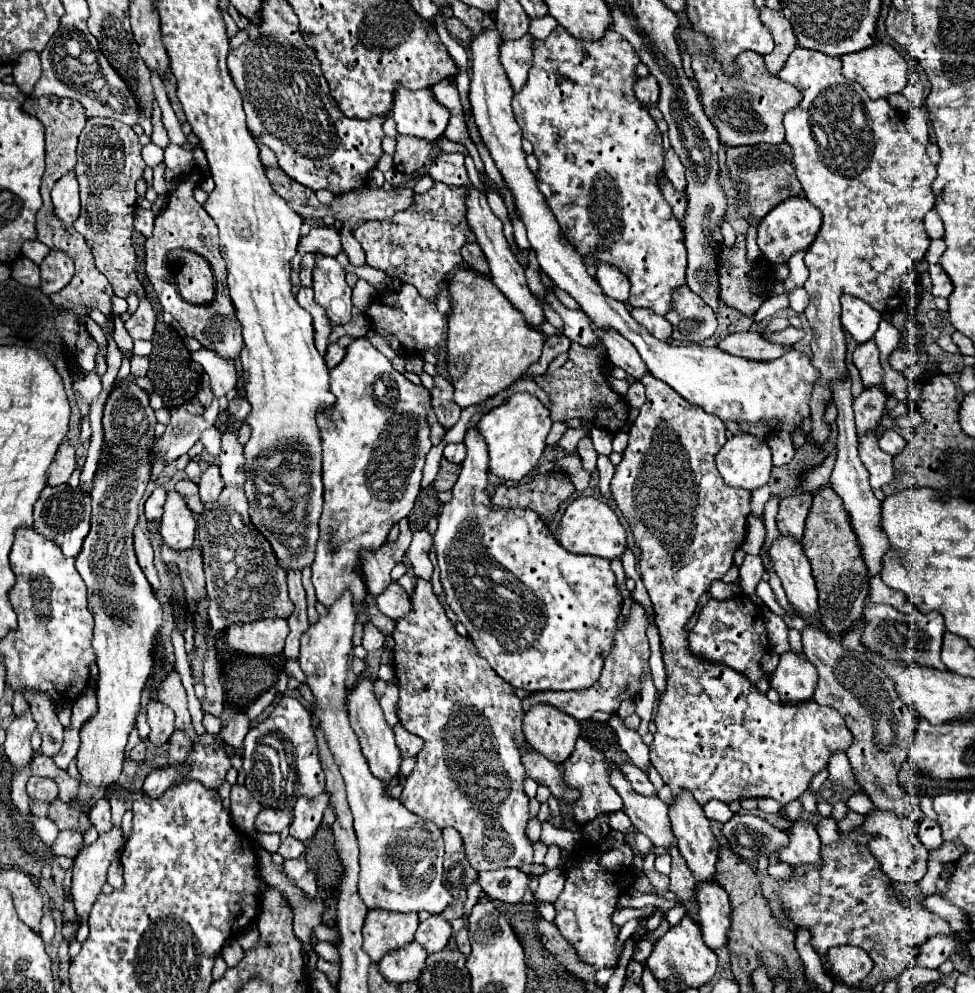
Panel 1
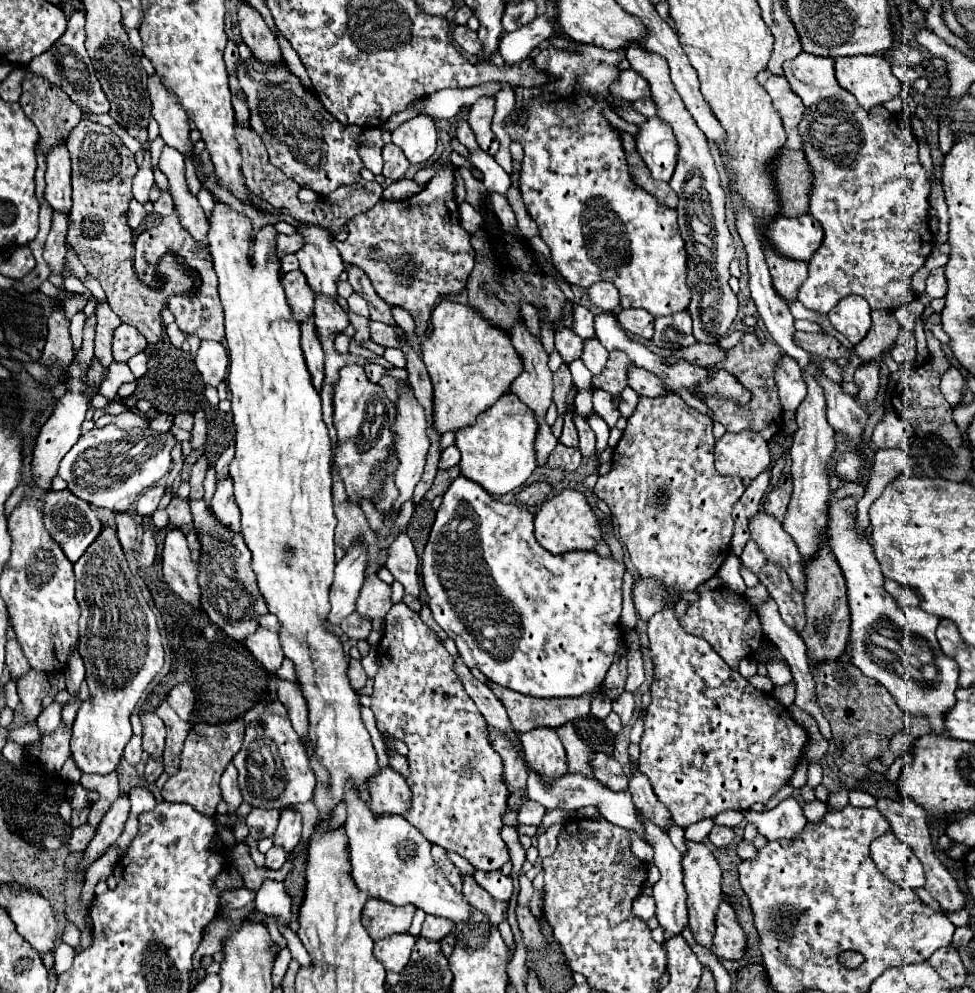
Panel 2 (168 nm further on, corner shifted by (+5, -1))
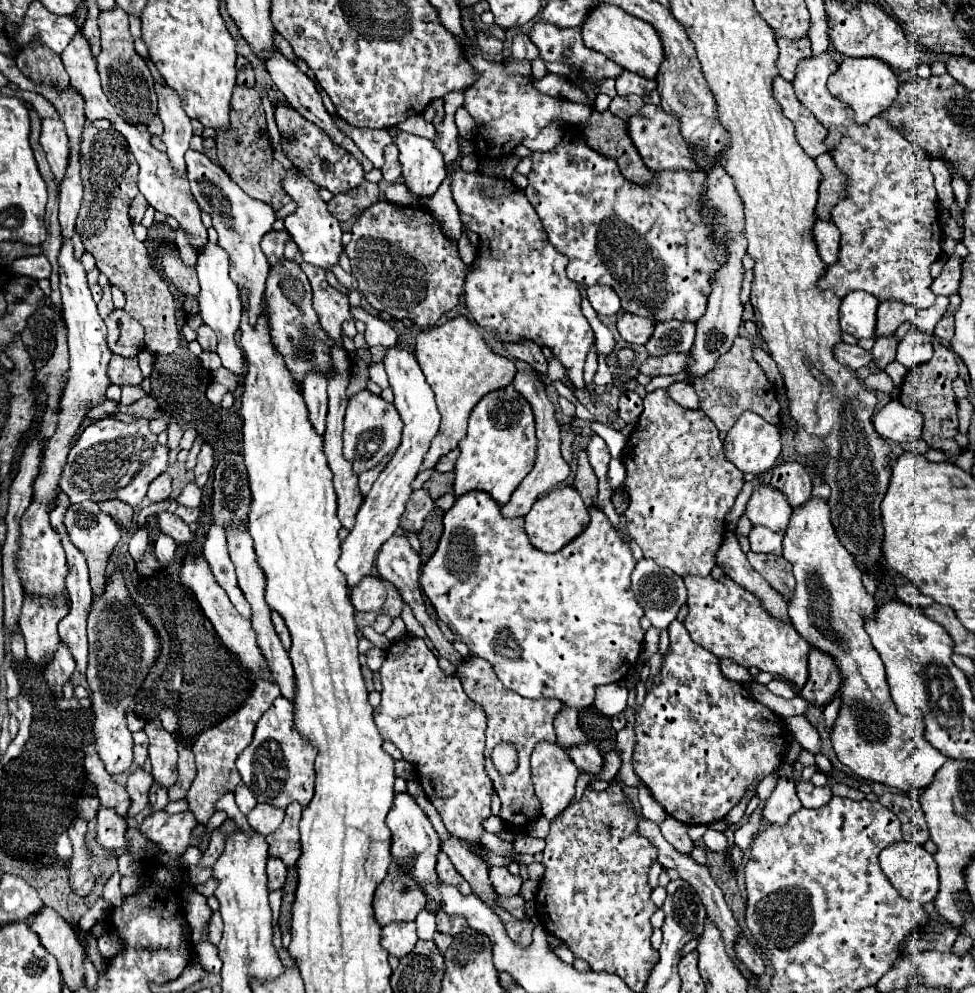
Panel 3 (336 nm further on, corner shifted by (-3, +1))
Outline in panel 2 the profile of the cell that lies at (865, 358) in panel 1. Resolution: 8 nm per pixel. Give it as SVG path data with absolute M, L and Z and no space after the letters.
M873 310L871 318L873 318L871 330L855 346L855 354L859 356L861 364L877 362L885 350L891 350L899 336L899 322L895 318L895 312Z

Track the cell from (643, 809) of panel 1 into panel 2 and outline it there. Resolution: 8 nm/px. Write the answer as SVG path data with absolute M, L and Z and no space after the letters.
M637 812L637 818L643 826L645 832L645 840L649 842L649 846L655 850L655 858L653 864L659 868L661 872L661 880L653 886L653 898L657 904L657 920L659 924L665 928L665 938L679 934L685 926L687 926L687 906L685 906L685 888L683 888L683 866L681 866L681 852L673 846L673 842L669 840L667 832L657 826L653 820L647 820L641 812Z

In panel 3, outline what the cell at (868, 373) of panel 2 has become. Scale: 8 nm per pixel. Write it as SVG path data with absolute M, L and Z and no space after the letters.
M891 334L891 336L877 336L875 338L875 344L871 348L871 354L875 358L875 364L885 368L887 364L891 364L895 360L895 350L897 350L897 338Z

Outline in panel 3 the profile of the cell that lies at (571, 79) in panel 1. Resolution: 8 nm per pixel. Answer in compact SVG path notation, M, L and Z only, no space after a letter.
M567 126L565 128L563 140L561 140L561 144L555 150L545 152L545 154L533 154L531 160L533 160L533 168L531 168L531 174L527 176L529 178L529 186L525 188L525 196L529 198L531 206L539 214L539 218L541 218L541 222L543 222L547 234L549 234L549 242L559 252L563 252L569 258L567 276L573 282L579 282L583 286L593 286L593 284L611 286L617 292L617 296L621 298L621 308L625 312L631 312L631 314L637 314L637 316L643 316L643 318L651 318L653 322L671 322L671 320L697 322L705 314L707 298L711 294L711 278L713 278L715 270L719 270L725 264L725 260L727 260L725 244L729 240L725 236L721 240L717 240L713 224L709 224L709 220L705 220L705 212L703 212L703 206L701 206L701 196L703 196L703 192L707 188L707 174L705 172L701 172L701 170L693 172L695 182L691 178L691 173L685 170L658 171L653 180L651 180L651 184L647 184L647 186L629 182L629 180L623 178L623 174L619 174L619 166L615 166L615 162L607 162L607 158L599 158L599 154L595 154L595 150L591 150L587 146L587 142L583 142L583 138L579 138L579 134L575 134L575 126Z

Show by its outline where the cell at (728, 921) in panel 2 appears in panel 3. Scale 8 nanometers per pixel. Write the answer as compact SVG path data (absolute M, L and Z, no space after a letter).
M741 934L737 944L735 944L735 952L737 952L737 958L755 974L755 976L761 976L765 972L765 962L761 960L761 956L755 952L755 948L745 940L745 936Z

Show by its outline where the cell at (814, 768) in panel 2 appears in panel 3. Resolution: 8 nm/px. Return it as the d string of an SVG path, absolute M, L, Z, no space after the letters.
M789 716L785 718L787 722L787 728L789 732L795 736L795 740L811 754L819 754L819 746L821 746L821 740L819 740L819 734L817 730L805 720L805 716Z

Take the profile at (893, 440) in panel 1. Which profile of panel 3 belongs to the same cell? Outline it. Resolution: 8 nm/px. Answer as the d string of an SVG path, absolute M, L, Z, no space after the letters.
M891 400L873 416L873 426L885 440L899 444L913 442L923 432L923 414L915 408L903 406L899 400Z

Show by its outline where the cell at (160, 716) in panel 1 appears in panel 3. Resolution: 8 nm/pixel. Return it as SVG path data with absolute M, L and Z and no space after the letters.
M153 720L153 722L147 722L145 724L145 732L149 736L149 760L151 760L151 774L155 778L155 782L159 782L159 786L163 788L169 788L177 782L177 742L175 742L175 736L169 734L159 720Z

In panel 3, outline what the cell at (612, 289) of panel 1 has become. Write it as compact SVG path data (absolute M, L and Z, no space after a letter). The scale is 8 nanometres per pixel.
M601 284L587 286L587 298L589 298L591 306L595 308L595 312L601 316L617 314L621 308L619 296L609 286L601 286Z

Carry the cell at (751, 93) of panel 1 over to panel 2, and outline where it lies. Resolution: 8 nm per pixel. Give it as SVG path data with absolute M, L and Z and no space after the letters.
M763 70L757 74L757 82L767 90L767 94L773 98L773 108L779 112L783 128L787 132L785 148L789 150L801 150L803 140L797 132L797 124L803 118L803 102L801 98L791 90L787 80L783 76L775 76L769 70Z

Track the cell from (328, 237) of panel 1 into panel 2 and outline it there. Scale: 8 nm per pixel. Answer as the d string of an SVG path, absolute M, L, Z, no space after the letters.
M281 234L279 240L277 240L277 250L279 254L289 254L289 252L299 252L299 248L303 248L305 244L305 238L301 234L293 234L293 236L285 236Z

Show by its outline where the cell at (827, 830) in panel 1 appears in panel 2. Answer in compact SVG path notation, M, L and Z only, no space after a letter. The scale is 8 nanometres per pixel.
M815 800L815 802L811 802L811 804L805 804L805 806L803 806L803 812L805 812L805 816L807 816L809 822L819 824L819 822L823 820L823 816L827 814L827 804Z

